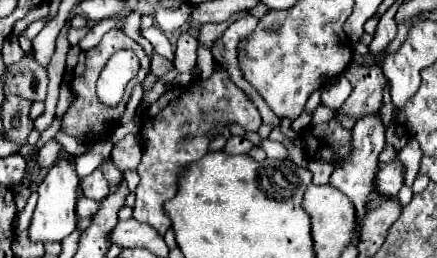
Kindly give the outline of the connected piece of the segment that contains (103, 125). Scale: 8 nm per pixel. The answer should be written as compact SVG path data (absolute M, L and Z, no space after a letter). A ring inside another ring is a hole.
M110 29L94 49L86 51L86 53L80 53L80 57L78 57L78 65L74 67L74 77L72 77L72 81L70 81L70 89L72 89L74 101L72 101L72 105L68 107L68 111L64 113L62 131L68 133L68 135L72 135L72 137L76 137L76 139L86 141L86 143L96 143L96 141L106 139L110 127L114 127L116 121L118 121L118 119L122 117L122 113L126 111L126 105L128 105L133 88L148 75L148 71L150 71L150 59L148 59L148 55L146 55L146 51L142 49L142 45L136 43L134 39L130 39L128 35L124 35L122 31ZM126 47L132 47L134 53L138 55L138 59L140 59L140 73L127 85L125 95L120 105L114 107L114 109L110 109L110 107L104 107L100 101L96 101L96 79L98 79L102 67L106 65L106 61L110 59L110 55L112 55L114 51L126 49Z

